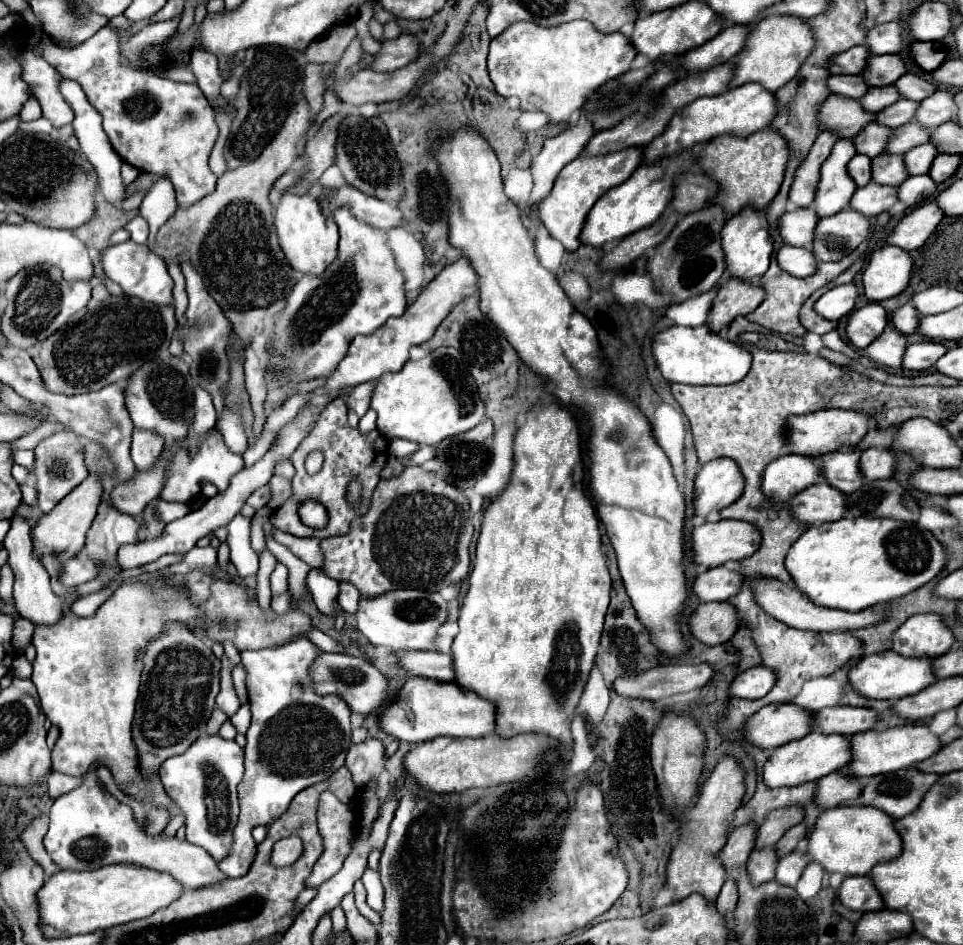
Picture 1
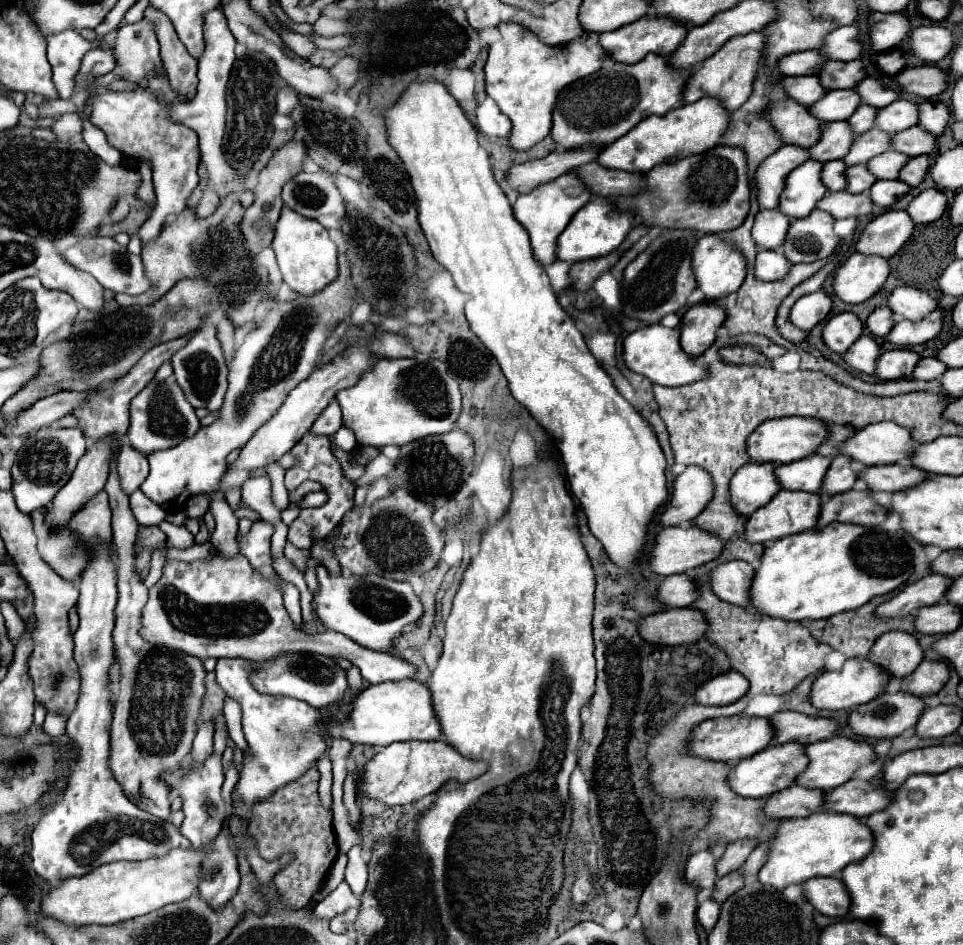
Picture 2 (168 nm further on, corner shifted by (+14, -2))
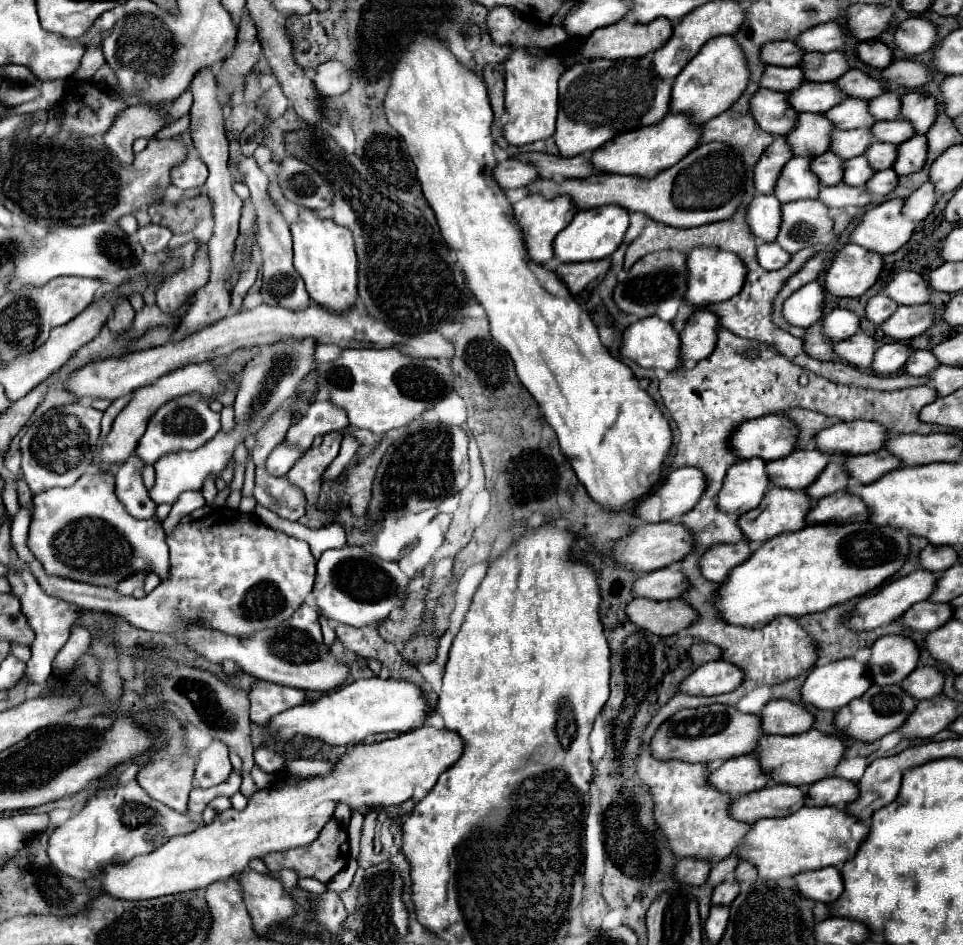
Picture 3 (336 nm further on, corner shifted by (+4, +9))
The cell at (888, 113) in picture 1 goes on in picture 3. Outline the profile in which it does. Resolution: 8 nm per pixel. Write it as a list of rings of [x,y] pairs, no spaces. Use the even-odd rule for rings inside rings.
[[[844,98],[838,106],[832,106],[824,114],[830,118],[830,122],[834,122],[838,130],[870,128],[874,124],[874,118],[868,112],[868,102],[858,98]]]

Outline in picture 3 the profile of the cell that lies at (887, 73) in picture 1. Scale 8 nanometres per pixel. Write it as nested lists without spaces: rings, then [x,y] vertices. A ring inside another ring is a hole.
[[[806,52],[798,68],[802,68],[806,80],[834,82],[834,78],[838,80],[848,70],[848,62],[842,52],[826,52],[826,54]],[[824,78],[830,78],[830,80],[824,80]]]

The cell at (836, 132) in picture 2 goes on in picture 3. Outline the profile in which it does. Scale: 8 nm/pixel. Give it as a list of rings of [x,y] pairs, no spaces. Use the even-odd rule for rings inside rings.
[[[800,114],[794,134],[786,136],[794,156],[818,156],[824,154],[830,146],[830,132],[834,130],[832,122],[822,114]]]

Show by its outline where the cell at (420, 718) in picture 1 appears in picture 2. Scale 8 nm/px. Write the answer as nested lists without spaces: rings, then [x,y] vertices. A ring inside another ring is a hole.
[[[414,679],[388,681],[370,685],[358,693],[358,699],[350,705],[344,703],[336,711],[336,721],[328,725],[332,737],[344,737],[350,743],[368,743],[368,745],[390,745],[398,741],[438,741],[444,739],[440,721],[434,713],[430,687]]]

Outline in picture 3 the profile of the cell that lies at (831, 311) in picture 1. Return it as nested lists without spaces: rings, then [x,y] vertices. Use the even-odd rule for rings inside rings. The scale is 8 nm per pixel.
[[[808,282],[796,290],[782,306],[782,318],[792,326],[808,328],[822,316],[824,290],[818,282]]]

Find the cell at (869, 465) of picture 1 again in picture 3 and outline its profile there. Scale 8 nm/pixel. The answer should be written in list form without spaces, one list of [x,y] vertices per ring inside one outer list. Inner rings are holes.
[[[838,456],[834,458],[824,470],[822,474],[804,490],[812,500],[820,500],[824,496],[830,496],[834,492],[840,492],[848,486],[848,476],[846,476],[846,470],[844,470],[844,462],[842,462],[844,456]]]

